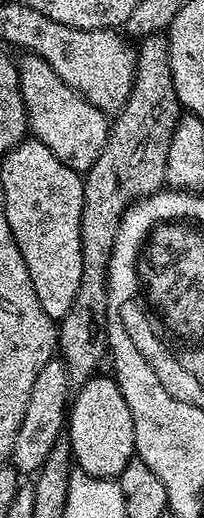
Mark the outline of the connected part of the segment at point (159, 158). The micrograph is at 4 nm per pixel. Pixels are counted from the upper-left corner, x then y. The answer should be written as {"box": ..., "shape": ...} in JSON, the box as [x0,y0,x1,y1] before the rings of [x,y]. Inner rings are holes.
{"box":[58,33,182,388],"shape":[[[167,33],[141,37],[135,51],[136,71],[130,96],[115,115],[98,160],[83,175],[82,284],[78,284],[78,296],[74,296],[70,312],[58,322],[58,354],[68,369],[72,388],[86,385],[108,354],[108,265],[120,217],[132,203],[149,198],[165,185],[166,156],[174,128],[182,117],[170,68]]]}

